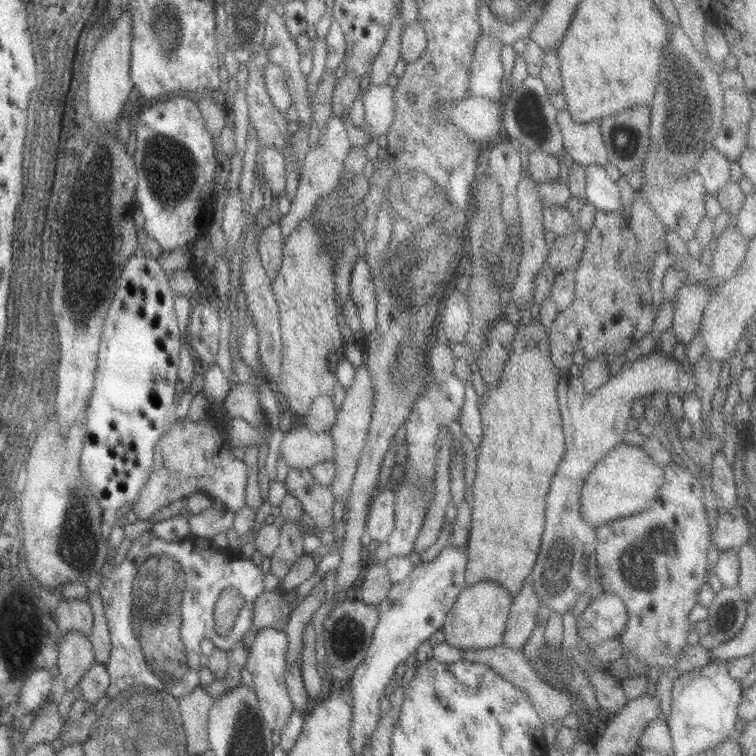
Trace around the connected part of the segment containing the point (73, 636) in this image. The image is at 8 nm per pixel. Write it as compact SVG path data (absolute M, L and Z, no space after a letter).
M67 631L65 635L56 635L58 645L54 672L63 679L65 692L81 680L85 671L94 663L91 643L87 636L79 631Z

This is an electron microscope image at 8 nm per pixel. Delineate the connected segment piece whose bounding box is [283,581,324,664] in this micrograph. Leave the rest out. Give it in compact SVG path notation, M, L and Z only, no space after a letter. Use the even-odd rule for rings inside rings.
M319 581L313 589L299 602L295 608L291 609L291 614L285 621L285 629L283 633L287 640L287 651L285 651L286 664L295 664L297 662L297 654L302 646L303 629L310 622L311 616L317 611L318 607L324 601L324 588Z

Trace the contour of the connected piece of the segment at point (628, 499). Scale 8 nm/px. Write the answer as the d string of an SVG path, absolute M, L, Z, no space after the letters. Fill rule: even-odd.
M627 443L617 444L599 460L584 477L579 492L579 513L587 525L595 528L616 519L631 517L650 506L662 482L662 468L642 448Z

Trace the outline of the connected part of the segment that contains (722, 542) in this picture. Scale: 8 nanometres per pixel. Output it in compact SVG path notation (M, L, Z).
M718 510L715 526L710 530L711 544L717 551L737 550L745 541L751 539L750 531L749 524L745 524L743 518L741 518L741 522L737 522L735 518L732 518L730 512Z

